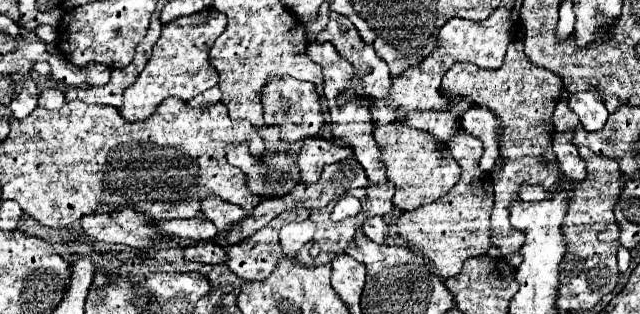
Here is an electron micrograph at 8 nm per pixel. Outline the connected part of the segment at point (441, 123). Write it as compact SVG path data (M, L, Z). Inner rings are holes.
M423 110L423 112L409 112L409 116L403 116L403 124L429 132L435 140L447 142L455 130L459 128L459 118L447 110Z

